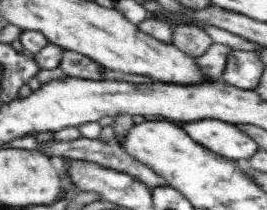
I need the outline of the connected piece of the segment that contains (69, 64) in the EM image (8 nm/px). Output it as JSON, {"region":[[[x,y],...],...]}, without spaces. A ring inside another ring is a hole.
{"region":[[[66,50],[59,67],[67,76],[79,76],[94,81],[115,79],[118,82],[125,82],[125,76],[127,76],[123,71],[107,68],[107,66],[95,62],[88,56],[69,50]]]}

